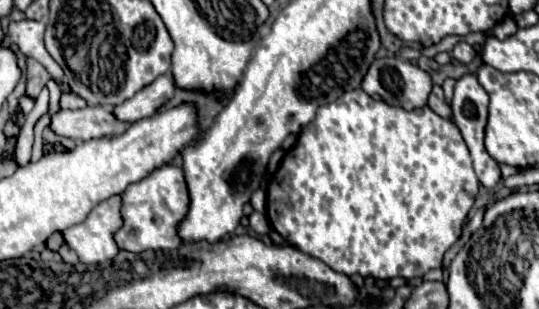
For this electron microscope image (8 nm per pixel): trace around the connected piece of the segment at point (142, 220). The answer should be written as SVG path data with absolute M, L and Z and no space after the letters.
M162 166L154 170L144 182L128 186L128 192L122 194L122 226L114 234L114 240L120 250L126 252L144 252L144 250L176 250L184 244L178 236L180 220L186 218L190 206L188 186L184 182L184 172L178 166Z

